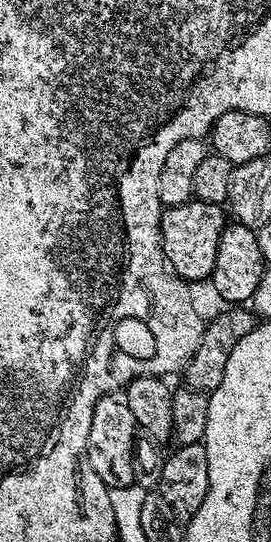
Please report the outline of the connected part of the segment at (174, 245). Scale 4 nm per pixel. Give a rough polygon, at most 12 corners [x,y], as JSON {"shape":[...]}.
{"shape":[[191,199],[160,214],[160,251],[181,280],[214,270],[225,209]]}

